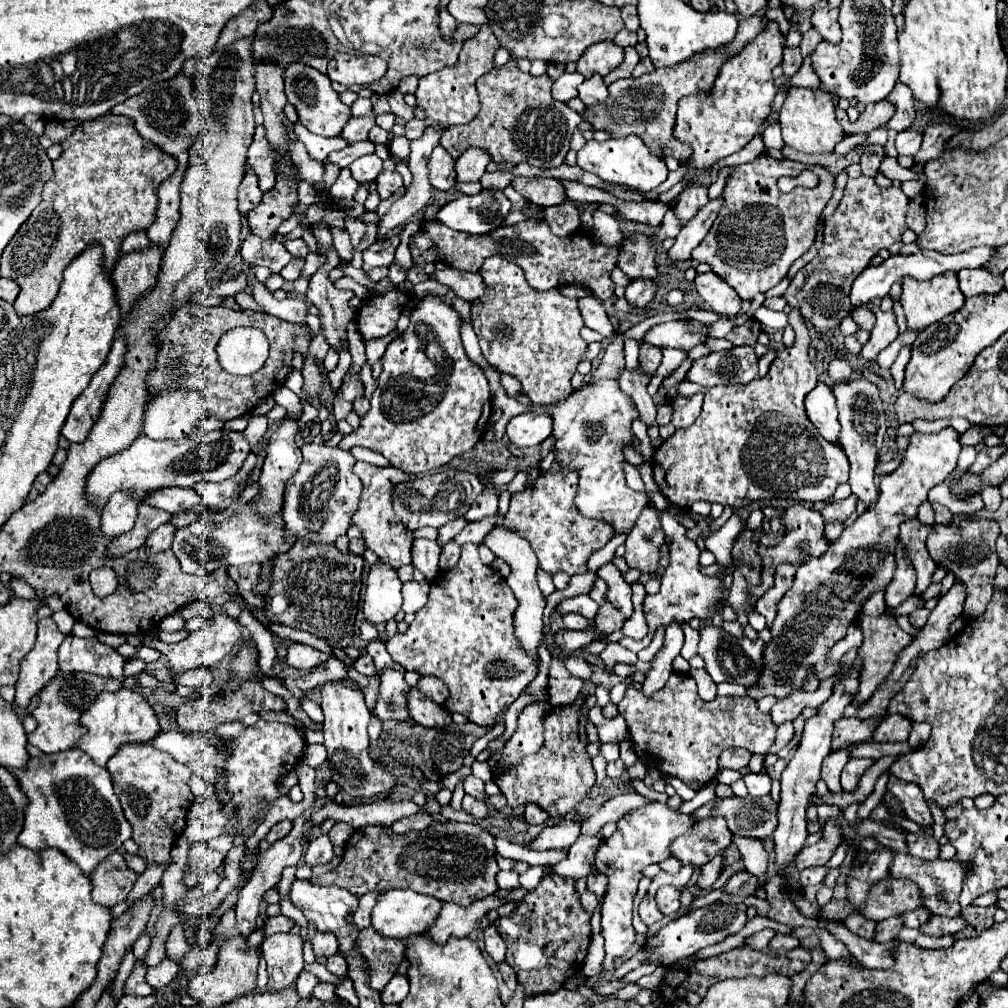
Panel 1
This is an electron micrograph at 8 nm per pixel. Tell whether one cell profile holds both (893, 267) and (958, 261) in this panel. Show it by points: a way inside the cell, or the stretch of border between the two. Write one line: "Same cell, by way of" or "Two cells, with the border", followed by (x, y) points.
Same cell, by way of (937, 268)

